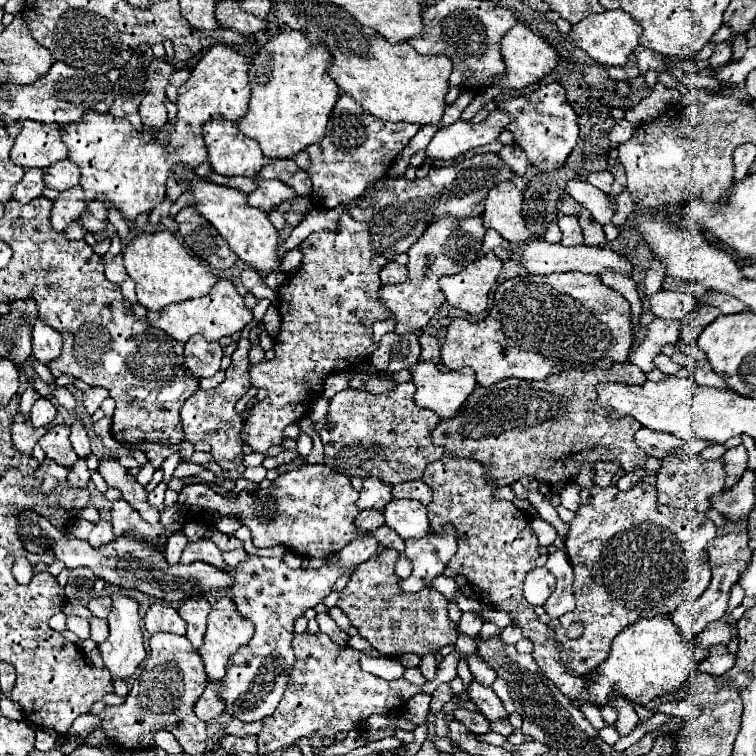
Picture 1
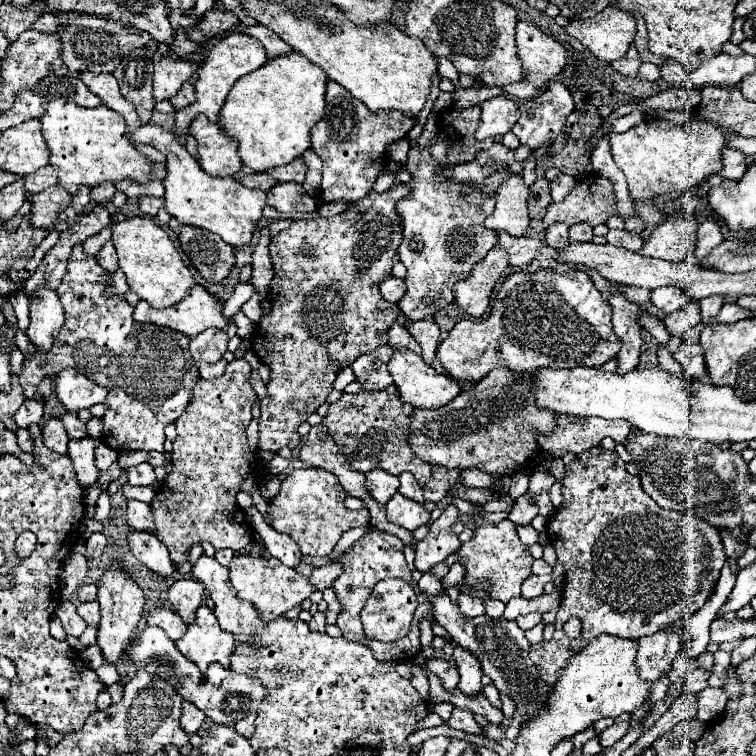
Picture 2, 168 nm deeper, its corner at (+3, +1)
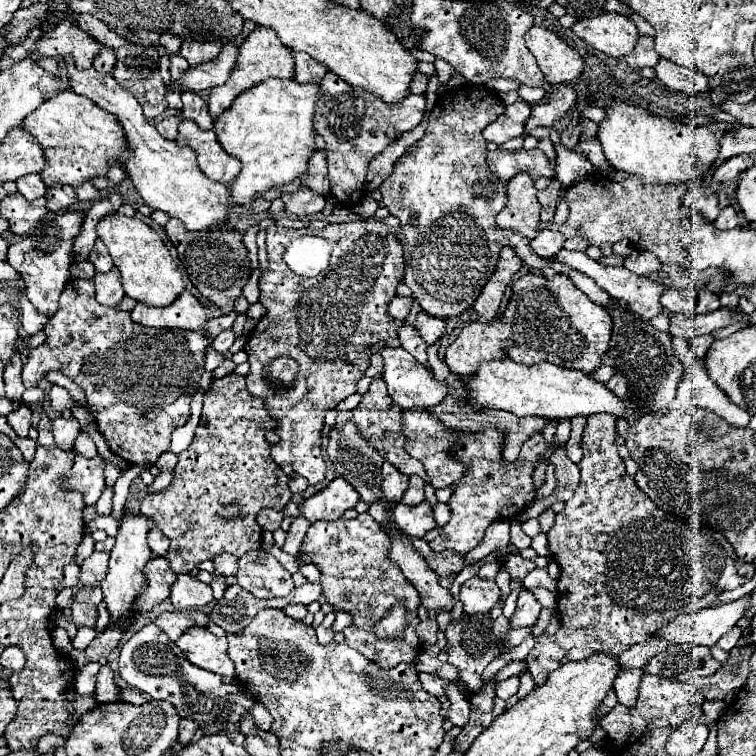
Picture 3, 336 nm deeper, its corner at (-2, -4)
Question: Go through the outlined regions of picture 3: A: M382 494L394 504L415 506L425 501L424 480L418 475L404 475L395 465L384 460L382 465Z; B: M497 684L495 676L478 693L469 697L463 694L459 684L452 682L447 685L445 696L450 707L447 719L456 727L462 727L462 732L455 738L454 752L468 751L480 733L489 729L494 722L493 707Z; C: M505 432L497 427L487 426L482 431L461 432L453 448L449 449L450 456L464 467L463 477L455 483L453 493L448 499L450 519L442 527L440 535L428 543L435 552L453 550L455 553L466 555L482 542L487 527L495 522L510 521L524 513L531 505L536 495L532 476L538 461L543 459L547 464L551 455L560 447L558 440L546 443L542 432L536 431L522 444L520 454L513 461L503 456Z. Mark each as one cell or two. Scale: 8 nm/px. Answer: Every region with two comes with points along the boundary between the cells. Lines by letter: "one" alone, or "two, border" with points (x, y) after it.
A: two, border (409, 476), (407, 487), (399, 501)
B: two, border (468, 697), (469, 715), (463, 728)
C: one

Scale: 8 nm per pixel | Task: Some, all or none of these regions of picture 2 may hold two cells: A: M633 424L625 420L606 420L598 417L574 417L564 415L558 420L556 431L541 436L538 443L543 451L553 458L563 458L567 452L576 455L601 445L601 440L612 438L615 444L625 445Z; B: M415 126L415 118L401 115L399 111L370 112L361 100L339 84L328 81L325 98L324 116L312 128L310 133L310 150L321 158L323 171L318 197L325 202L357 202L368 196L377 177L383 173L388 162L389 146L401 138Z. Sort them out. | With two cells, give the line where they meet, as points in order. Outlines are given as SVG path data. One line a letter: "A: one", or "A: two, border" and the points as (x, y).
A: one
B: one

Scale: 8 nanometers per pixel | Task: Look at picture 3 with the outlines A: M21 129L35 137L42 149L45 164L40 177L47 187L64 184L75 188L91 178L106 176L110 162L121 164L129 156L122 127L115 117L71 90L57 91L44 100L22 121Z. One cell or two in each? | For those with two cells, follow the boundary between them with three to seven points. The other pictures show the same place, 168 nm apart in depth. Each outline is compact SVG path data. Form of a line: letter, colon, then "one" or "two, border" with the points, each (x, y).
A: one

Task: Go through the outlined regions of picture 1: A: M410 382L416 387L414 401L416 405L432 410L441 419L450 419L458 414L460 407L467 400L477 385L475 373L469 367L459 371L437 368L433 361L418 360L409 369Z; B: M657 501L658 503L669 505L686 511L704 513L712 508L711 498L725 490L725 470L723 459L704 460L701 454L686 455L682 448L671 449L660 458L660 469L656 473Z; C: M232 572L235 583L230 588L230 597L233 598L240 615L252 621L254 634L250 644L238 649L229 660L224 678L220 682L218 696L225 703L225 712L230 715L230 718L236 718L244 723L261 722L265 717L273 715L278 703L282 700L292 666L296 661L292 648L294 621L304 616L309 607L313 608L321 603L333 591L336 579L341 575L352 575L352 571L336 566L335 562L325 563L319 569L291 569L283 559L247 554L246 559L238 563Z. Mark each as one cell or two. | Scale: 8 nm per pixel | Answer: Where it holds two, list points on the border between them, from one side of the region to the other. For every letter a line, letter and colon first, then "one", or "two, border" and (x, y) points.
A: one
B: one
C: one

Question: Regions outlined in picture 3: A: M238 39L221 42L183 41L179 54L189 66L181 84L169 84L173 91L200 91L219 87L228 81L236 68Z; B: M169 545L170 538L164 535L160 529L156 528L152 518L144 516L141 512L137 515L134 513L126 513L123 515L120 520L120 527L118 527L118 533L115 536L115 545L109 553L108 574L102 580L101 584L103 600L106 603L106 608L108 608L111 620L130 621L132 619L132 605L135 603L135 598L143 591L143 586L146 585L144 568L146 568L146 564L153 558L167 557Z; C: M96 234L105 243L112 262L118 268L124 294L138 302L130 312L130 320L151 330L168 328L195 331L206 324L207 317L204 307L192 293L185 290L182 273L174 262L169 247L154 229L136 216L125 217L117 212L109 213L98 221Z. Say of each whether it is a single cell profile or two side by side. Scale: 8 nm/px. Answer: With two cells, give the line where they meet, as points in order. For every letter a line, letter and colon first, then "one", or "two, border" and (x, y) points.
A: two, border (222, 43), (219, 53), (213, 58), (189, 68)
B: two, border (155, 526), (147, 536), (147, 543), (153, 557)
C: two, border (185, 290), (165, 306), (149, 306), (143, 302), (138, 302)

